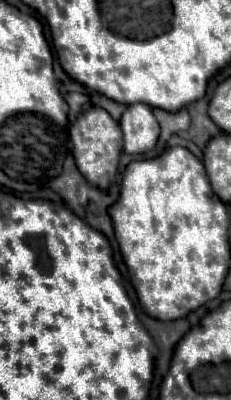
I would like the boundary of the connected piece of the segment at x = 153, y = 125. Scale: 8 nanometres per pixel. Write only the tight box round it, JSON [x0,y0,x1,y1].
[119,104,159,154]

